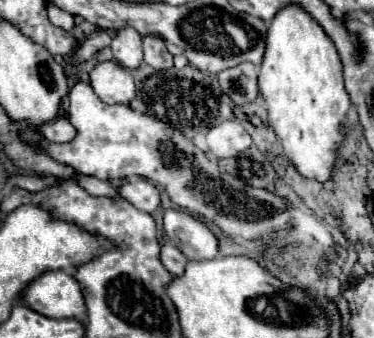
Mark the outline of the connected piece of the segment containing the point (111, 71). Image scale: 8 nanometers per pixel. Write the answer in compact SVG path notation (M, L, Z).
M113 60L99 62L91 70L89 80L95 94L107 104L119 104L119 102L129 104L131 98L135 96L135 84L131 72Z

